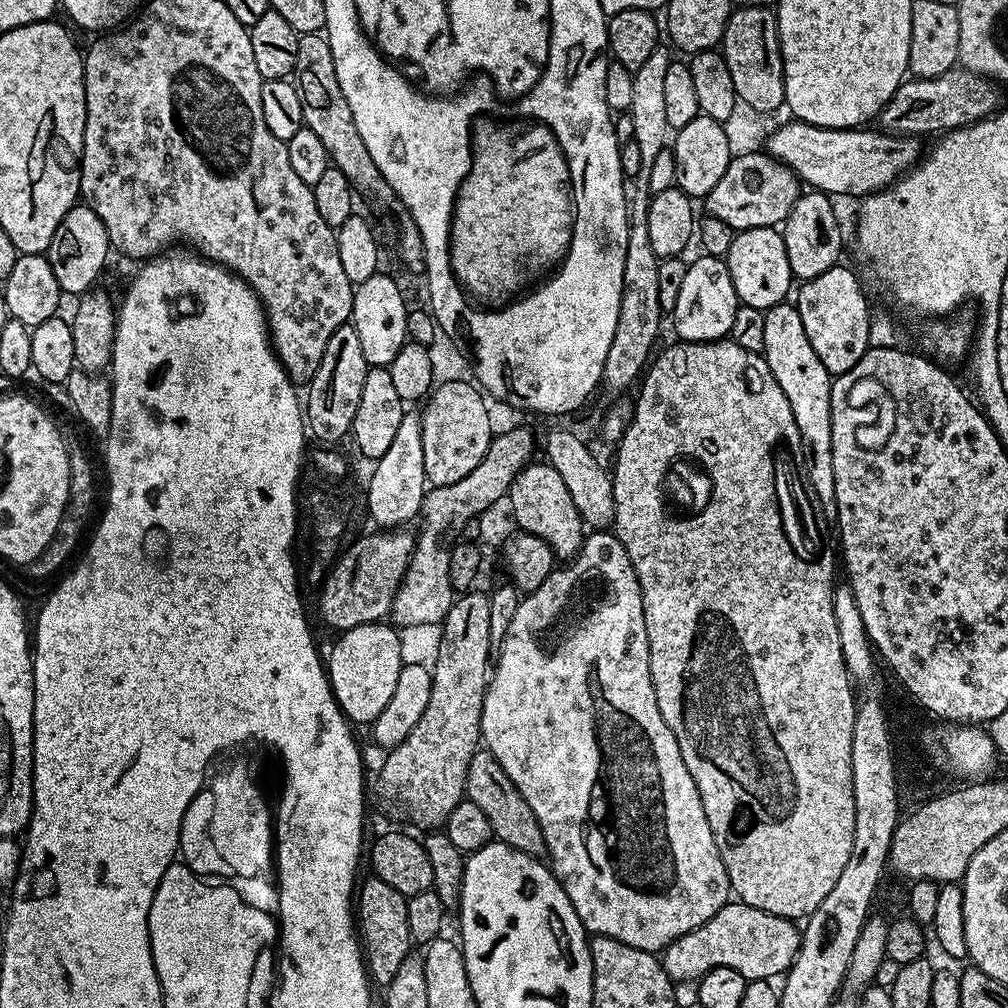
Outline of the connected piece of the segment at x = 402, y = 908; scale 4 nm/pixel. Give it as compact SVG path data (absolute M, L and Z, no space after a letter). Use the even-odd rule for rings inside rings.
M369 878L364 889L358 892L358 932L362 937L362 948L366 953L366 968L371 979L381 986L387 986L404 967L410 956L408 947L413 947L410 922L407 918L409 897L404 896L394 886Z

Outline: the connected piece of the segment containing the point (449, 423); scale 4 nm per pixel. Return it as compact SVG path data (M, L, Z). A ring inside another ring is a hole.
M440 382L433 387L421 415L423 461L429 485L458 482L458 478L466 478L482 462L493 437L484 397L485 393L472 382Z

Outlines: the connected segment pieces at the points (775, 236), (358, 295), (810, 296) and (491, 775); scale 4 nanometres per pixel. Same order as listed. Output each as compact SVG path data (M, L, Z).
M745 228L737 231L734 242L730 242L726 263L741 304L767 310L775 304L785 303L793 291L790 258L786 258L784 237L776 228Z
M377 274L366 278L366 282L355 285L352 293L352 329L358 334L358 342L362 346L362 354L366 354L366 362L370 366L387 366L394 362L398 350L408 340L406 318L409 305L404 305L404 296L400 288L388 276Z
M843 263L835 264L830 270L818 274L818 278L803 281L794 292L794 303L798 315L802 318L802 327L806 329L806 338L810 338L810 346L814 346L814 354L818 354L818 362L826 366L828 375L833 378L850 370L850 366L854 366L854 362L858 362L858 358L862 358L862 354L868 352L870 326L874 319L874 313L868 309L868 300L864 297L864 288L860 285L859 278L850 269L844 267Z
M477 750L470 758L464 791L467 799L472 800L474 806L478 806L486 814L495 839L537 858L545 855L546 847L542 826L538 826L538 818L534 818L534 810L530 810L526 798L522 798L518 786L510 782L510 778L502 770L498 758L494 758L492 752Z

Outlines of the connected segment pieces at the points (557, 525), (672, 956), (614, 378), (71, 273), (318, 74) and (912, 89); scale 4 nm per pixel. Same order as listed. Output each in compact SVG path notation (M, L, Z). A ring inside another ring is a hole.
M533 462L524 467L508 488L506 504L512 507L512 516L516 519L515 527L521 532L529 532L542 538L552 548L552 555L557 561L571 561L573 555L584 545L586 525L580 519L578 506L562 482L562 474L546 462Z
M729 902L720 907L714 918L668 945L662 953L662 963L674 982L698 982L718 966L738 970L746 981L772 980L783 977L791 967L799 952L800 939L801 929L793 921L749 904Z
M658 46L654 54L650 54L650 58L646 58L646 62L642 62L642 66L638 66L638 70L632 74L634 99L630 102L627 114L634 120L633 138L638 142L638 150L642 150L642 170L638 170L638 174L634 177L636 189L630 192L628 202L626 266L618 310L618 326L614 326L614 342L610 342L602 377L603 387L608 387L612 392L624 392L632 383L635 385L641 379L653 355L652 347L656 344L656 335L660 332L662 313L658 302L658 266L661 257L656 256L654 246L650 246L648 187L650 186L650 169L654 167L656 156L670 144L670 129L666 122L664 76L666 70L670 70L673 59L673 53L668 53L664 46Z
M83 202L73 204L66 218L58 222L58 230L54 230L54 238L46 253L61 293L68 295L69 292L72 298L76 298L89 291L108 260L108 252L110 245L102 218L98 218L98 214L94 214L94 210Z
M305 32L300 36L294 83L300 92L304 127L318 134L322 146L326 146L329 161L338 170L342 170L342 174L346 174L353 193L359 199L361 196L366 203L373 204L378 211L392 216L392 228L396 231L396 256L401 266L408 272L423 273L426 250L422 234L407 206L394 194L390 182L382 178L382 170L374 166L372 152L366 150L366 142L362 142L362 134L358 134L358 126L354 126L354 114L350 114L350 105L346 102L346 94L342 94L342 86L338 86L334 54L330 54L327 36L320 32Z
M953 70L938 78L905 79L894 90L894 98L886 102L880 111L878 124L883 131L893 136L911 136L924 138L927 132L943 133L953 128L965 128L977 120L985 120L1001 107L1001 89L986 76L973 72Z

